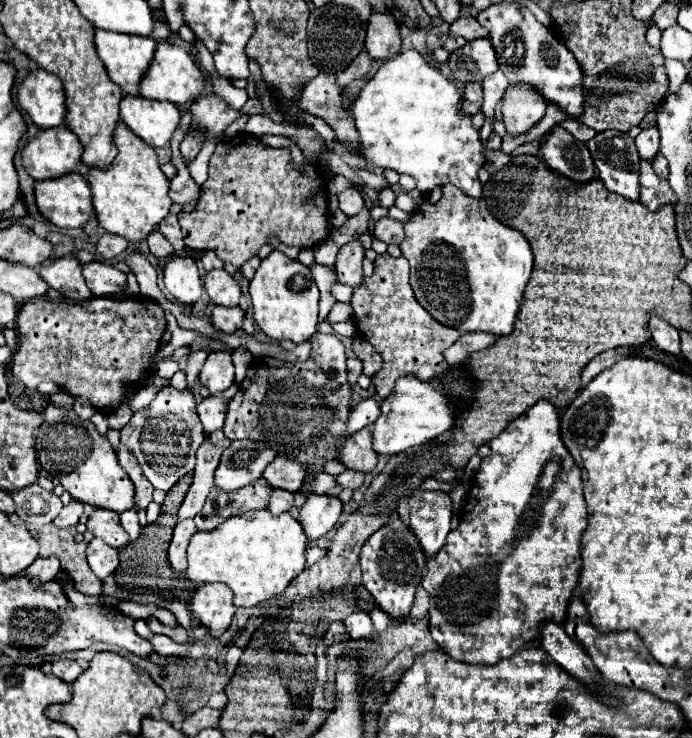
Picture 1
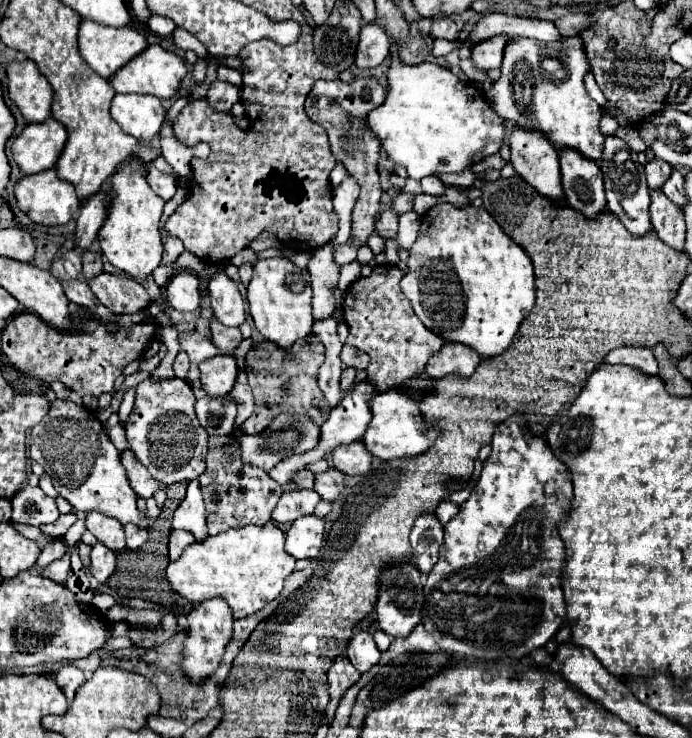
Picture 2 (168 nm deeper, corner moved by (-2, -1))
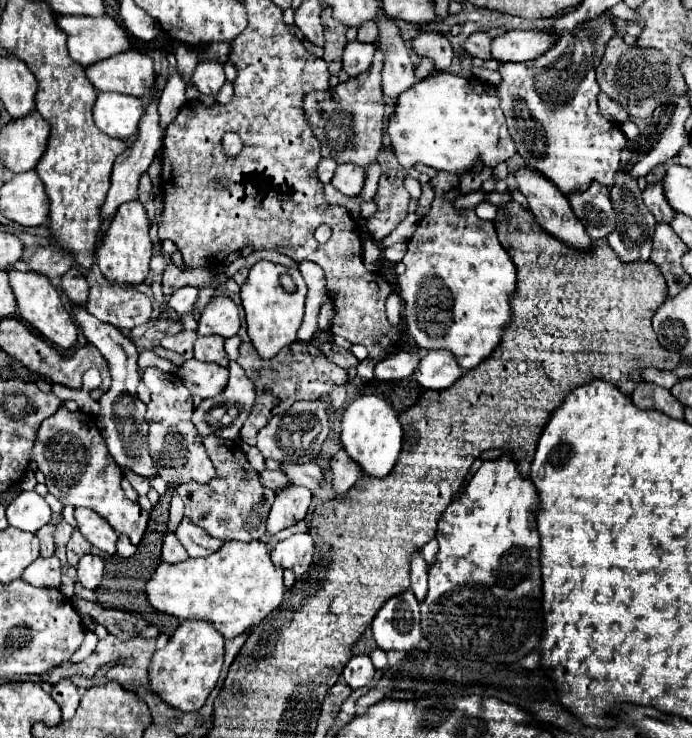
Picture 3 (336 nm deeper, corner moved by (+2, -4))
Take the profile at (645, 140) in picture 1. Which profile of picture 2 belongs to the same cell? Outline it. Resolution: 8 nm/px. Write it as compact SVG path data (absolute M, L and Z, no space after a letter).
M651 160L645 166L645 174L647 174L647 186L651 190L661 190L661 186L669 180L669 174L673 172L673 166L667 164L665 160Z

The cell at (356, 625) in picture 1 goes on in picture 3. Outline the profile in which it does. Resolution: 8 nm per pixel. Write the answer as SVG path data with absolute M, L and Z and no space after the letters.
M353 655L343 669L343 679L351 689L369 685L373 675L375 675L375 667L373 667L369 655Z

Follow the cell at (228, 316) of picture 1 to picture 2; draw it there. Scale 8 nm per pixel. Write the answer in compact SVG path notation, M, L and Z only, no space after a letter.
M215 318L211 320L211 342L219 348L221 354L229 354L233 352L239 342L241 342L241 332L239 328L229 328L229 326L221 326L221 322L217 322Z

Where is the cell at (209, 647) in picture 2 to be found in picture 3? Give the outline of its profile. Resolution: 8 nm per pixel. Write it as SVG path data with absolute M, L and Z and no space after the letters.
M183 621L167 647L157 651L149 665L149 687L165 703L181 711L199 711L219 681L223 665L223 643L225 639L209 621Z

